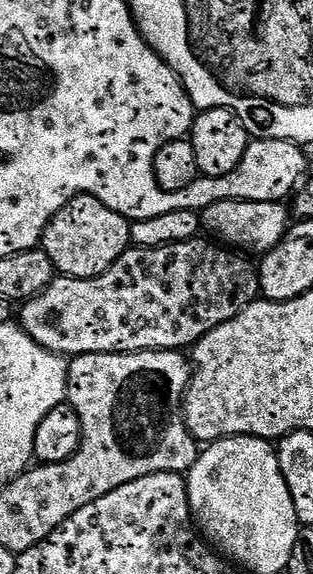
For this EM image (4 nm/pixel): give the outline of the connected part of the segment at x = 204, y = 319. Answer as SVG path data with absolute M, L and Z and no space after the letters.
M196 238L185 242L177 242L176 244L166 244L160 248L137 248L132 246L121 254L121 258L117 258L117 262L113 262L113 266L109 266L109 270L105 270L105 274L94 276L88 280L78 280L72 276L62 274L56 275L51 285L40 296L35 296L22 305L22 308L24 308L21 327L31 335L33 342L37 342L45 350L56 352L64 358L74 358L85 354L101 354L102 352L169 352L190 349L198 344L202 336L209 334L217 326L229 322L234 316L244 312L246 308L255 303L260 295L259 273L256 265L247 261L250 259L246 255L240 254L227 246L216 246L210 239L207 239L208 241L203 239Z

